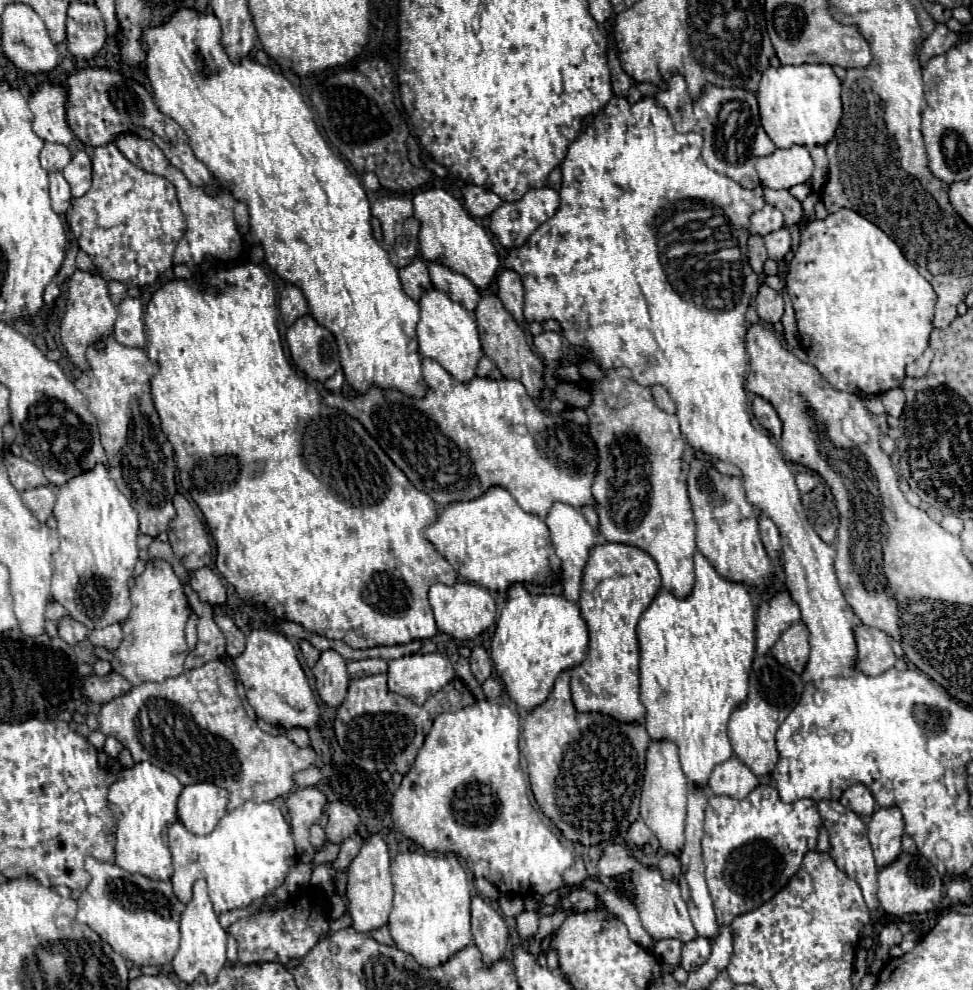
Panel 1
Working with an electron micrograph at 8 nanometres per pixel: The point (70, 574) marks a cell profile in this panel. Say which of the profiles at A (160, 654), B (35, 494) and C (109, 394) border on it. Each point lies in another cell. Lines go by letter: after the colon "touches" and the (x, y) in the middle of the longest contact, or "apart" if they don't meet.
A: touches (130, 607)
B: touches (55, 501)
C: touches (125, 497)

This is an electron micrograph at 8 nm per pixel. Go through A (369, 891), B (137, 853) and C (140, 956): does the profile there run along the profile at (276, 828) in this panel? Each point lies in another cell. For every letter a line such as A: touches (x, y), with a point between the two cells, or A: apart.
A: apart
B: touches (169, 847)
C: touches (175, 894)

